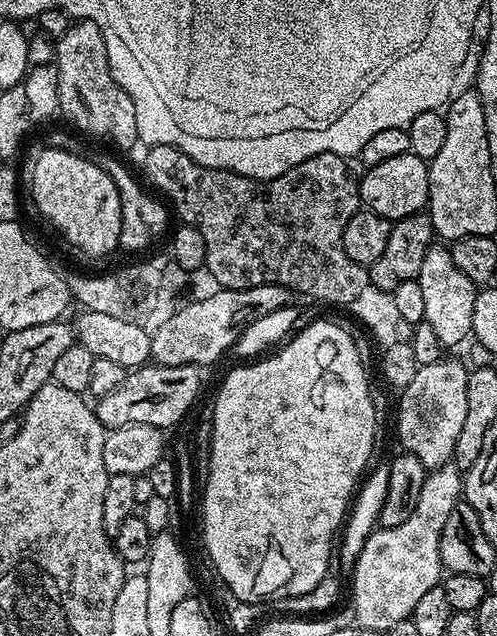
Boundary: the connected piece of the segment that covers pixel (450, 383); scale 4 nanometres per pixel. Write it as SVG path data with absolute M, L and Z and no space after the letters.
M441 359L420 366L410 383L399 394L400 414L396 417L396 433L403 452L413 453L431 471L453 460L454 443L466 419L466 383L469 366L460 361Z

